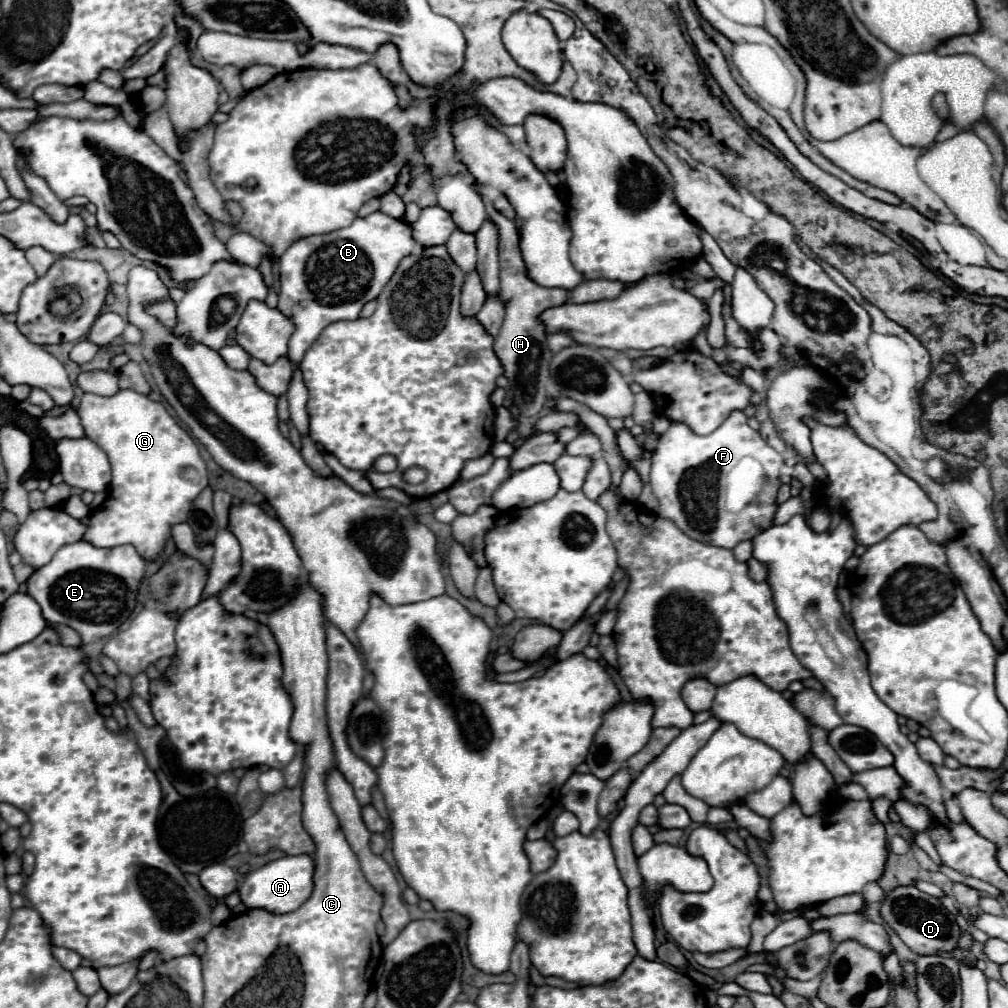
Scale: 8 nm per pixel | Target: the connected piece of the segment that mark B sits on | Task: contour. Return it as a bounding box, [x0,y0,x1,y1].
[277,211,413,363]

